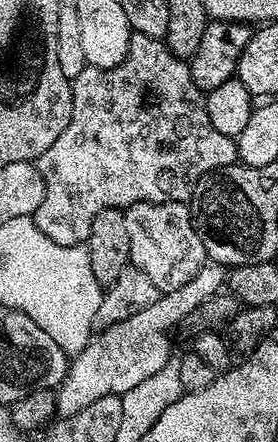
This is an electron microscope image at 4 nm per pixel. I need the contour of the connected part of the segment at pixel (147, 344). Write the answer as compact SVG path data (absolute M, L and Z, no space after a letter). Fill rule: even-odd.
M207 263L181 288L161 293L160 298L145 311L138 312L130 320L120 321L106 330L95 333L97 335L78 356L71 359L66 377L57 387L57 415L61 419L69 418L102 396L125 394L135 385L142 384L147 377L154 376L172 356L172 332L175 333L191 309L219 293L226 281L225 267L219 263Z

